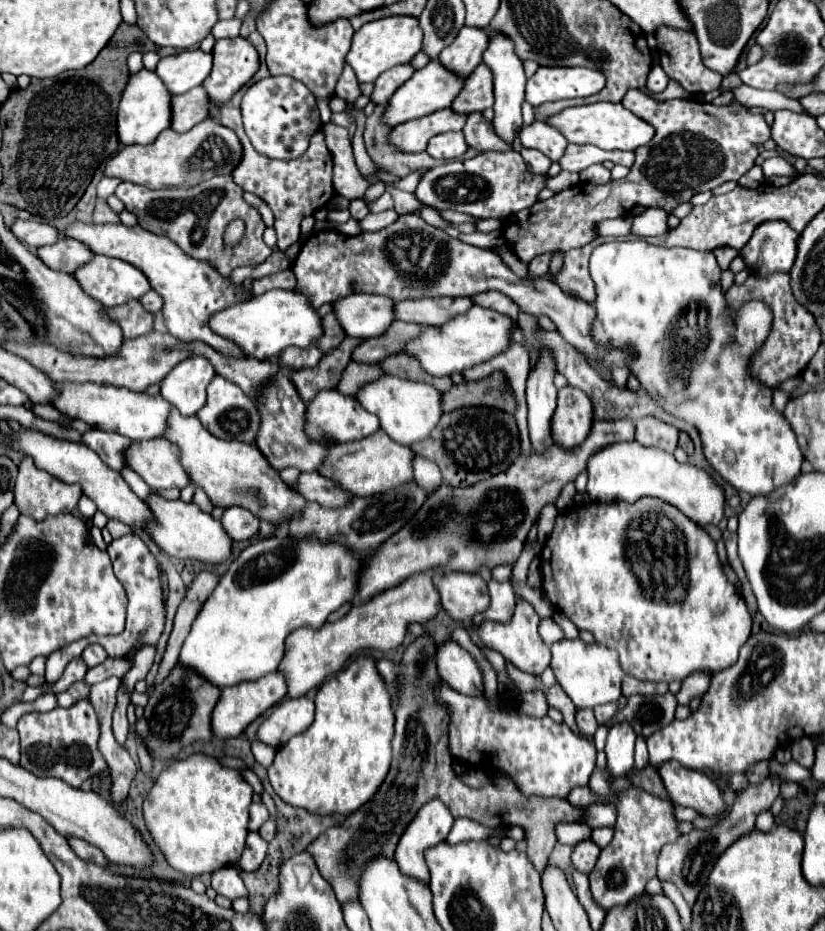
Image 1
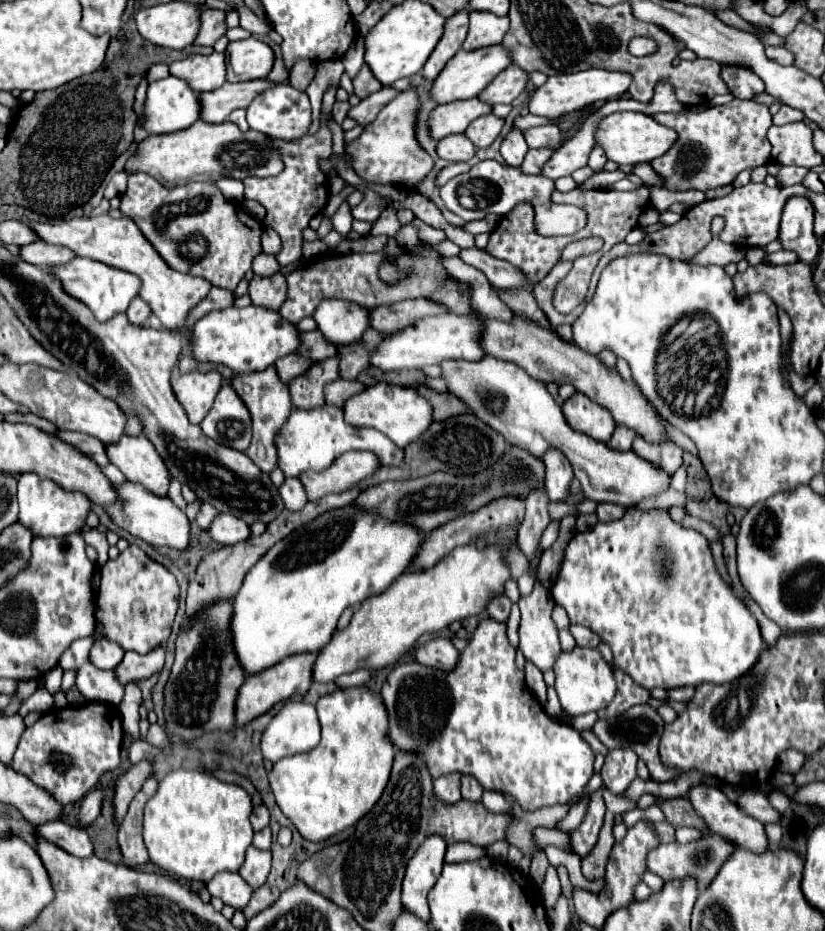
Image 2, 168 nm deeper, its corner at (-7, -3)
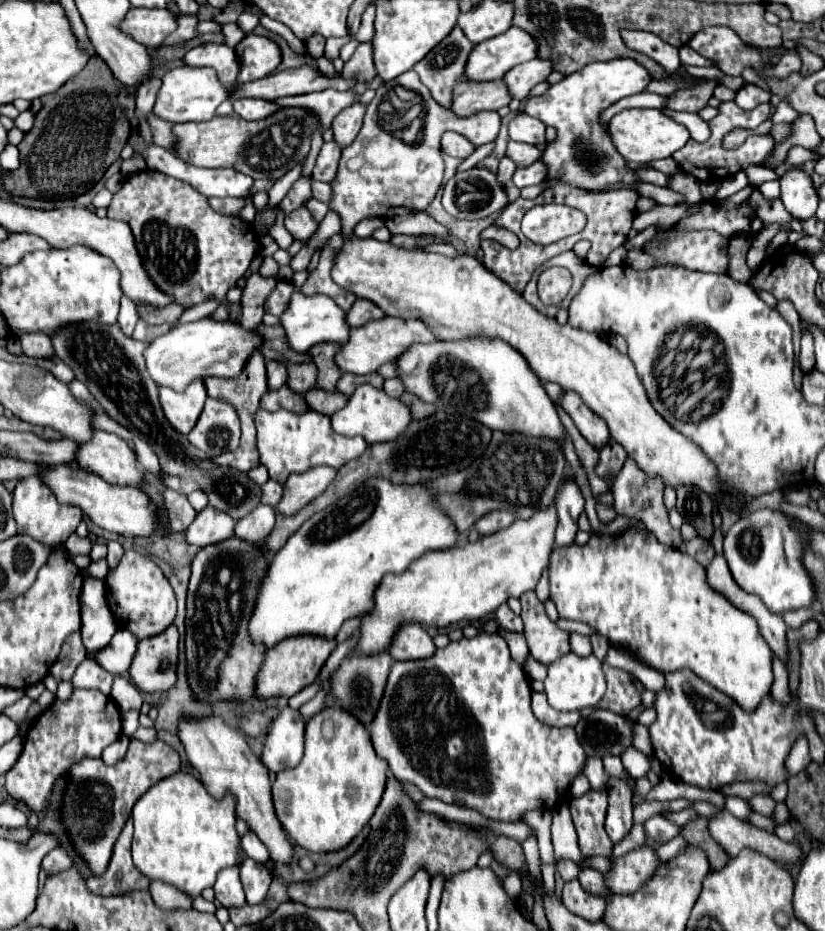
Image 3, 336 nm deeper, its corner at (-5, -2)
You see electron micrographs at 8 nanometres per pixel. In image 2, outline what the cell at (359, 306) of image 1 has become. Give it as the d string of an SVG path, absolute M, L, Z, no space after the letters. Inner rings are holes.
M324 300L314 312L314 320L324 338L334 344L356 344L370 328L368 308L348 304L348 300Z

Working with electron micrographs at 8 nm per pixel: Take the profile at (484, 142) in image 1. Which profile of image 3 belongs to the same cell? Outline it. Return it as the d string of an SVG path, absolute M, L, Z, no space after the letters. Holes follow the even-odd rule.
M406 71L376 89L374 99L366 107L362 129L354 143L342 151L338 173L330 183L332 195L328 207L340 215L346 235L352 235L354 225L366 217L388 219L398 215L398 209L420 213L430 207L444 175L442 151L439 150L444 131L458 131L472 141L474 147L480 147L498 137L500 115L496 111L478 111L470 117L456 117L450 109L442 109L432 99L414 71ZM414 119L420 121L420 131L416 141L408 145L400 135Z

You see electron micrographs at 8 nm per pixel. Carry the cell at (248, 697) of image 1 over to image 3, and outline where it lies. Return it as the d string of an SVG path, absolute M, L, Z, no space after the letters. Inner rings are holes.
M296 635L296 637L282 639L266 653L262 669L258 671L256 677L256 697L268 699L274 695L284 695L284 697L296 695L298 691L314 683L316 675L324 667L334 647L336 647L336 639L326 639L320 635Z

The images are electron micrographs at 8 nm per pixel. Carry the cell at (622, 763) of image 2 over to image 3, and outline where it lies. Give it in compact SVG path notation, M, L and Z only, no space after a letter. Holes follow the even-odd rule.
M626 779L608 781L608 815L606 833L612 843L620 843L632 829L632 793Z

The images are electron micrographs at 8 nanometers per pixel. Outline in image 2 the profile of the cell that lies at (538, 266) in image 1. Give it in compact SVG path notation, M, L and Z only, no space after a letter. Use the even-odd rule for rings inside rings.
M476 247L461 249L459 257L464 262L468 262L470 266L482 270L492 286L524 288L528 292L532 292L532 288L534 288L534 282L522 270L518 270L516 266L512 266L506 260L500 260L500 258L494 258L494 256L486 254L484 250L478 250Z

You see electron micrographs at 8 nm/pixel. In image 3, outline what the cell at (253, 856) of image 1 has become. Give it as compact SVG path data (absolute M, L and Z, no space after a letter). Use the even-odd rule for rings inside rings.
M246 857L242 861L240 879L244 885L248 905L258 905L258 903L262 903L262 899L266 899L268 887L272 883L272 873L266 869L268 869L266 865L260 865L260 863L252 861L250 857Z

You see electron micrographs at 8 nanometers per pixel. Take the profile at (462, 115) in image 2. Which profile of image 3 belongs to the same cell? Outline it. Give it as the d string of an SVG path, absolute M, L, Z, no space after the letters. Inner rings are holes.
M464 79L454 87L452 109L456 115L468 117L484 109L498 111L510 101L512 101L512 95L510 91L506 91L504 79L496 79L490 83L474 83L470 79Z

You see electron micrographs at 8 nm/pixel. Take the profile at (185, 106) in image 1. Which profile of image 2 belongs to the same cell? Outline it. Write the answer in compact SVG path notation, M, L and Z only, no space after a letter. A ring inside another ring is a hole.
M252 80L242 84L226 82L222 88L200 94L200 120L222 124L228 120L230 112L236 108L248 108L248 104L264 92L266 88L274 86L268 80Z

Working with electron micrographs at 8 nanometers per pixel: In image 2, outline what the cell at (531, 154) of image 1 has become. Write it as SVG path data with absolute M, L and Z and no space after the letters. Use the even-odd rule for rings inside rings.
M542 148L542 150L528 150L524 162L522 162L522 170L528 174L540 174L540 168L550 160L552 150Z

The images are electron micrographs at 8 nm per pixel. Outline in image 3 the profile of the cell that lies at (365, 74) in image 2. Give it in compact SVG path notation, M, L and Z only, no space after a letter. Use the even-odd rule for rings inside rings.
M360 43L354 55L344 63L344 77L358 77L358 81L370 81L376 71L372 65L372 43Z

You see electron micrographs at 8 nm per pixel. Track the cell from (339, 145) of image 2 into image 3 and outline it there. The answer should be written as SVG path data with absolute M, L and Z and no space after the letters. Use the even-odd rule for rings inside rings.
M312 35L312 37L308 37L306 39L306 45L308 45L308 53L310 55L324 55L324 43L326 43L326 39L322 37L322 35Z

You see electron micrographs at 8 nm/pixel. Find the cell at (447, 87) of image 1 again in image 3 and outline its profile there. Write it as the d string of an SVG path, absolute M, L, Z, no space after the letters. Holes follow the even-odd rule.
M520 27L478 43L466 63L464 79L492 81L502 79L512 67L526 63L538 55L536 39Z

